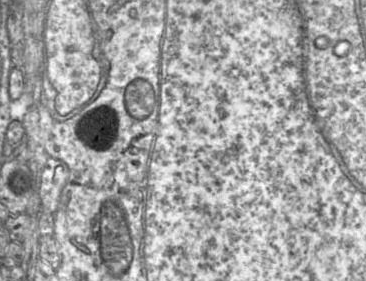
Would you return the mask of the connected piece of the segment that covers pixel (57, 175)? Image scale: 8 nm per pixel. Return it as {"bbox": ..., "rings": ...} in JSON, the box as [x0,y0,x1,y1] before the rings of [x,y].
{"bbox":[39,157,68,214],"rings":[[[49,157],[42,170],[39,187],[41,211],[55,214],[68,177],[67,165],[61,160]]]}

